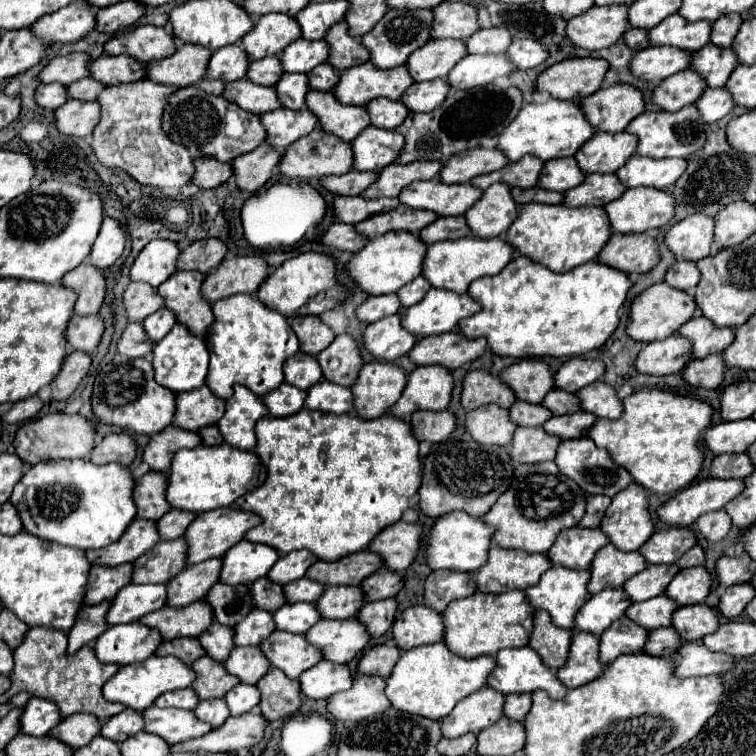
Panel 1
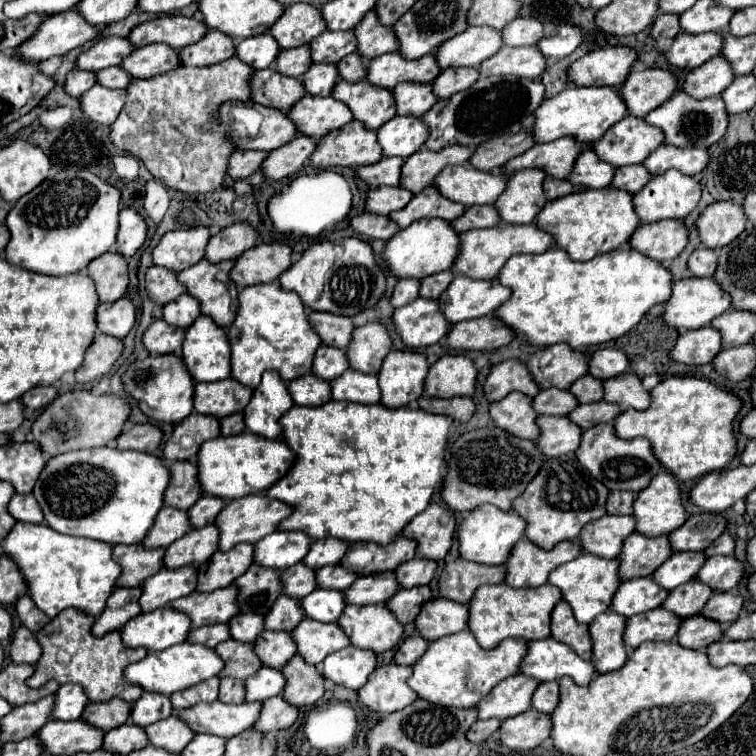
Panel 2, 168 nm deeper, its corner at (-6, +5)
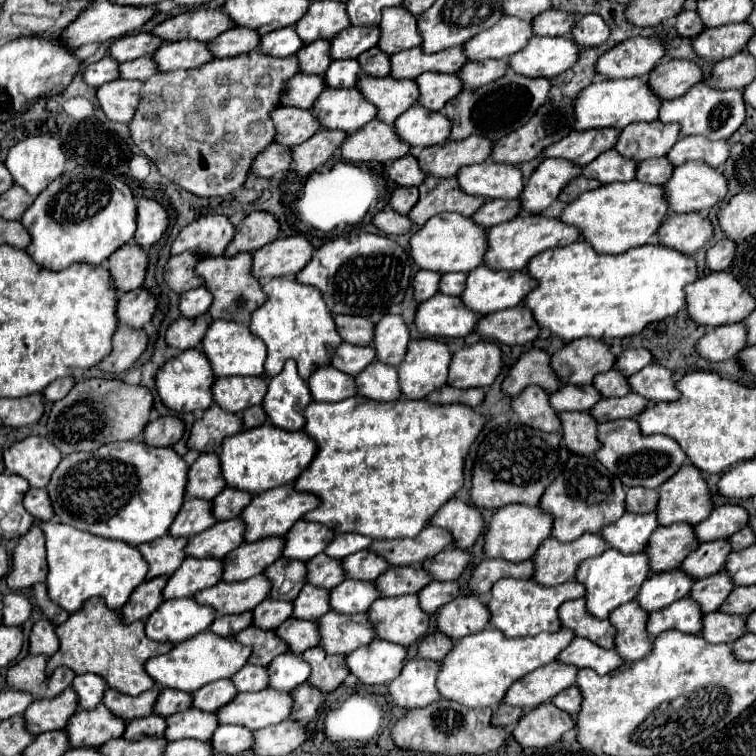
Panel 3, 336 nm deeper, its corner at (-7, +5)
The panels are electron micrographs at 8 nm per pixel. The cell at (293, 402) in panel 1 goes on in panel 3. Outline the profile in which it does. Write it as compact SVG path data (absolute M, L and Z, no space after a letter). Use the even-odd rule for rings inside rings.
M325 366L317 370L307 380L307 384L313 400L317 402L339 402L357 394L355 378L341 370L335 370L333 366Z

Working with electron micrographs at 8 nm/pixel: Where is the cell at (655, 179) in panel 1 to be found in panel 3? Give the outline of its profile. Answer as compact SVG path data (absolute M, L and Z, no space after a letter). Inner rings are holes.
M693 136L693 138L681 138L667 154L669 162L673 166L681 166L689 160L705 160L713 168L719 168L729 158L729 142L713 142L709 138Z

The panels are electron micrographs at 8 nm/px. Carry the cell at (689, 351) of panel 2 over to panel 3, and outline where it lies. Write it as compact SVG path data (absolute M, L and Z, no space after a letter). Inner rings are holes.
M743 322L711 328L697 344L697 352L713 362L731 360L747 346L747 328Z

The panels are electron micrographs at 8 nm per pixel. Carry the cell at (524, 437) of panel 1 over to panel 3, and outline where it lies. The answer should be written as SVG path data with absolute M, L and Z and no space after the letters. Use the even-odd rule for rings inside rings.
M561 412L563 446L581 456L591 456L601 448L597 438L597 420L589 412Z

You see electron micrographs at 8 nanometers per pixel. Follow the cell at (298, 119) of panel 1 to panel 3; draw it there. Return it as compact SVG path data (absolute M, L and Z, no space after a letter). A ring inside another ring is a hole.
M325 88L313 106L319 124L329 130L355 132L377 114L377 108L357 88Z

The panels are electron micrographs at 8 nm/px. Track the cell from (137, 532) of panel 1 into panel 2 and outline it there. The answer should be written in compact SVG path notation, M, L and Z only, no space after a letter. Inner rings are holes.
M162 508L156 516L156 522L152 524L152 530L148 530L148 538L140 542L144 548L166 548L180 536L184 536L190 530L188 514L176 508Z

